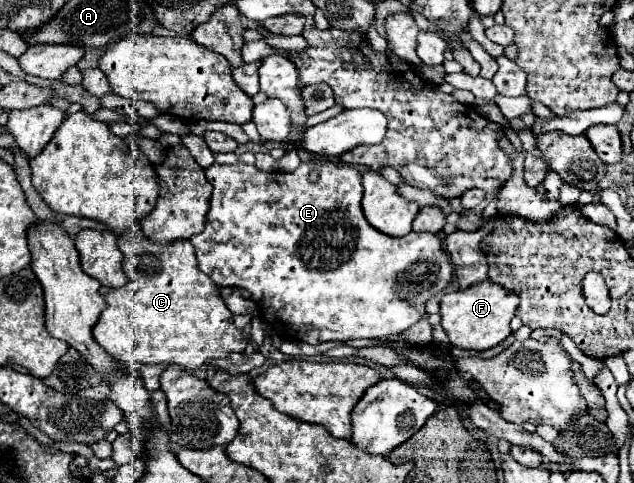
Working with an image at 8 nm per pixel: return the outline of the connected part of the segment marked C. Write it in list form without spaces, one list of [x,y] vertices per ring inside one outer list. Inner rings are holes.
[[[126,230],[118,239],[118,247],[123,253],[123,271],[126,273],[126,286],[108,288],[102,286],[102,296],[108,302],[108,308],[100,314],[92,334],[94,340],[118,362],[124,366],[136,364],[180,364],[188,370],[200,368],[206,360],[226,358],[232,352],[244,352],[248,338],[232,322],[232,312],[226,308],[224,300],[216,292],[218,286],[198,270],[194,256],[194,246],[190,240],[174,240],[164,244],[164,248],[144,234]]]

